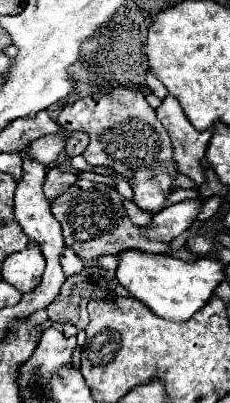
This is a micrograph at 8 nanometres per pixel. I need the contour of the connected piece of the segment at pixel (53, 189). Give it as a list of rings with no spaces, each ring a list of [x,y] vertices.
[[[58,167],[48,169],[46,181],[44,181],[44,193],[46,193],[46,199],[52,203],[54,197],[60,197],[60,195],[62,195],[70,185],[74,185],[76,181],[78,181],[78,175],[64,173],[64,171],[60,171]]]

